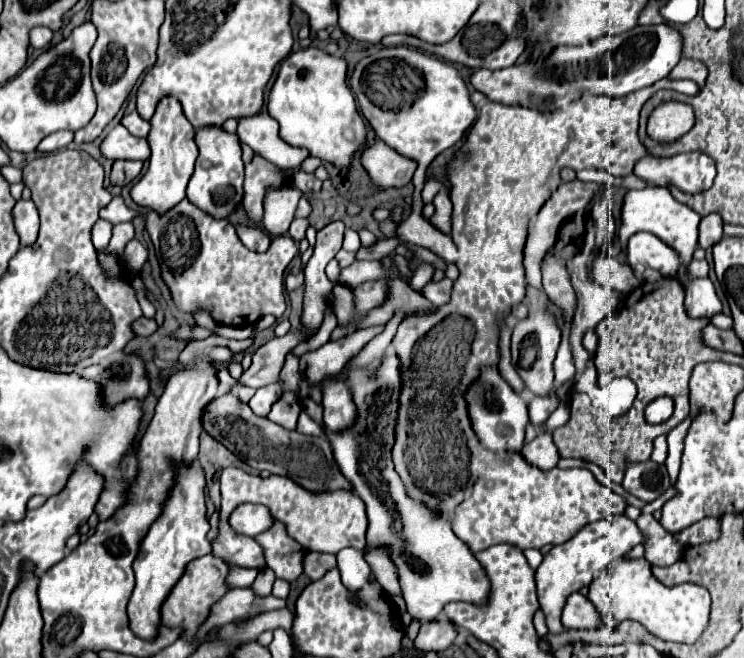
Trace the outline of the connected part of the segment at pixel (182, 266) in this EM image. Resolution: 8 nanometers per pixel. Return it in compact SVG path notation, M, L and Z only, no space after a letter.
M189 198L163 214L147 212L145 222L157 250L161 276L181 310L207 308L225 326L253 326L265 314L283 316L287 308L283 272L299 252L291 236L273 236L267 252L253 252L239 240L229 218L215 218L191 204Z

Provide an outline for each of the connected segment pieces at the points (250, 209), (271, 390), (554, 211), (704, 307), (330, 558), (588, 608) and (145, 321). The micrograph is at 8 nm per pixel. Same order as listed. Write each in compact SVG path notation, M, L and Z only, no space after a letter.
M255 154L253 162L245 166L245 196L243 204L253 222L261 222L263 218L263 194L267 186L281 186L285 180L279 174L279 168L273 164L267 164L261 156Z
M271 384L271 386L265 386L261 390L255 392L255 396L249 400L249 406L251 410L257 414L257 416L267 416L273 402L277 400L277 396L281 396L281 388L279 384Z
M573 180L573 182L563 182L555 192L553 196L545 202L545 206L537 212L537 216L533 218L533 228L531 228L531 234L527 238L527 244L525 244L525 276L527 276L527 282L531 286L535 286L537 290L543 288L541 284L541 270L539 270L539 262L541 262L541 256L543 252L547 252L553 242L557 240L557 230L561 226L561 222L569 216L573 216L575 212L579 212L581 208L587 208L591 204L591 200L595 200L599 194L599 184L593 184L593 182L581 182L581 180Z
M701 278L685 286L685 310L691 318L707 318L707 320L723 312L721 300L717 298L711 280Z
M307 552L303 558L303 574L317 580L321 578L329 568L335 566L335 554L323 554L323 552Z
M573 594L569 596L569 604L565 604L563 626L569 630L591 630L591 628L603 628L603 626L617 628L619 622L617 620L609 620L609 624L603 622L603 614L595 608L591 600L587 600L587 596Z
M141 316L141 320L137 320L137 324L133 328L137 328L137 336L151 336L151 334L157 332L159 324L155 320L151 320L151 318Z

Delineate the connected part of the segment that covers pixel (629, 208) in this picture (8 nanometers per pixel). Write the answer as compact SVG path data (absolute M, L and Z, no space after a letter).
M647 186L643 190L629 190L625 194L625 204L623 204L623 212L621 212L621 228L617 238L621 240L621 248L626 245L629 236L633 236L635 232L651 232L657 238L665 240L671 248L675 248L677 252L681 252L683 264L689 264L695 248L697 248L697 240L699 240L699 222L701 216L691 210L689 206L681 204L679 200L673 198L673 194L667 188L653 188Z

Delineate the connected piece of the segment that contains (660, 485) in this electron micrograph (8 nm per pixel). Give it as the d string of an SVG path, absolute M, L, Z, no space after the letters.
M647 460L639 464L627 464L623 488L643 502L653 502L667 488L671 488L671 480L663 464Z

